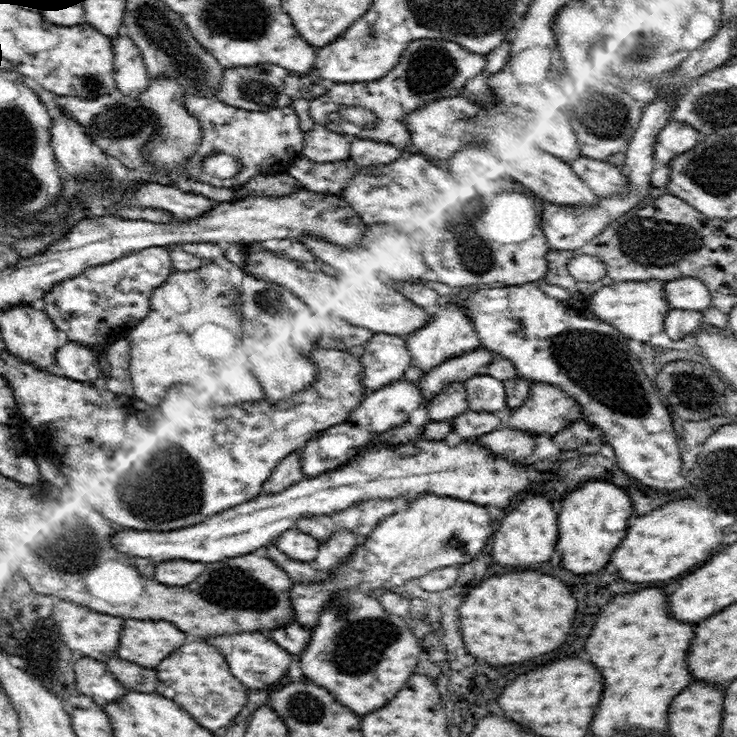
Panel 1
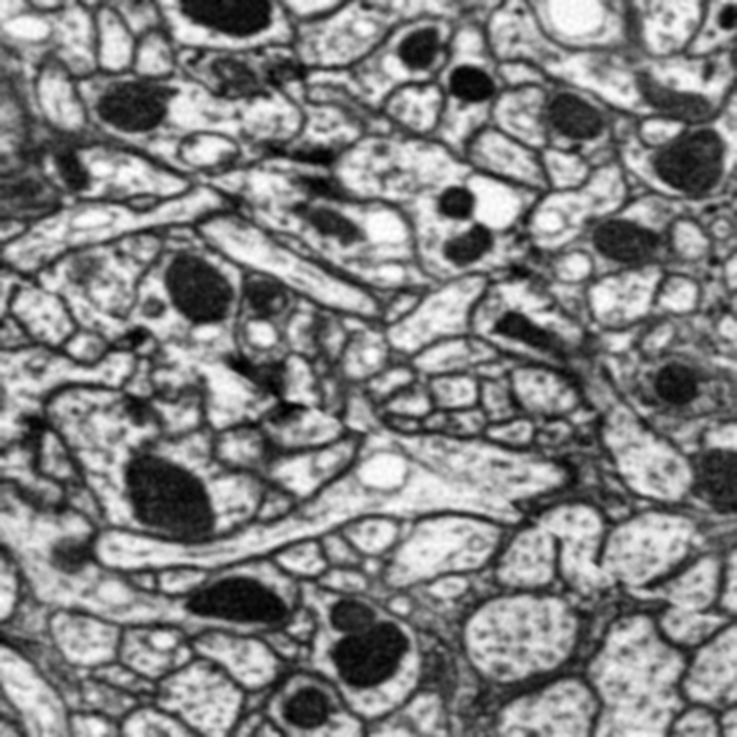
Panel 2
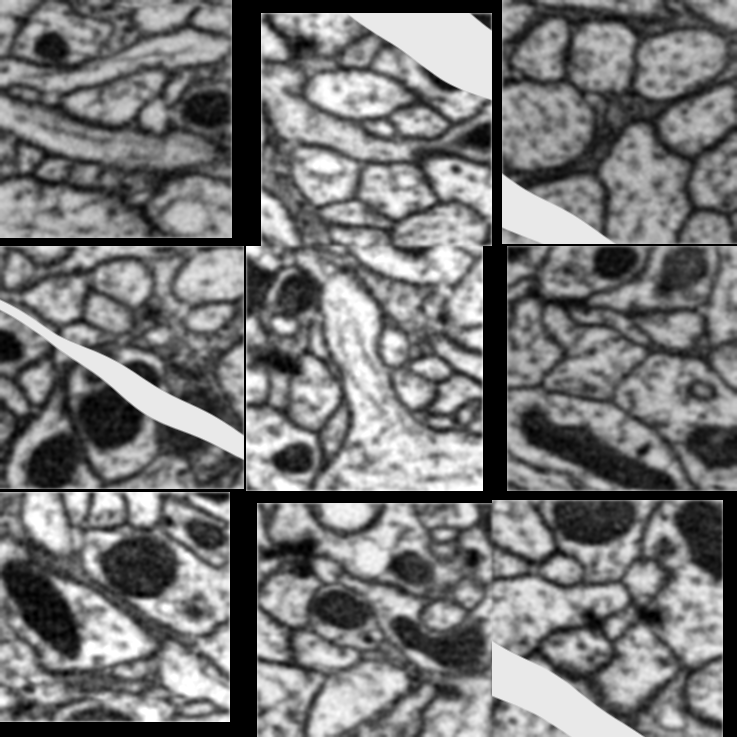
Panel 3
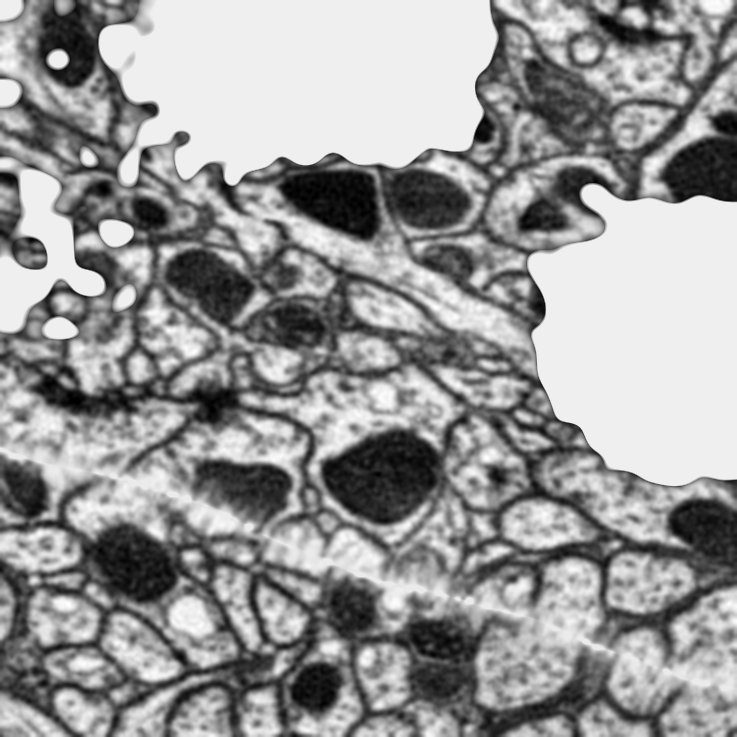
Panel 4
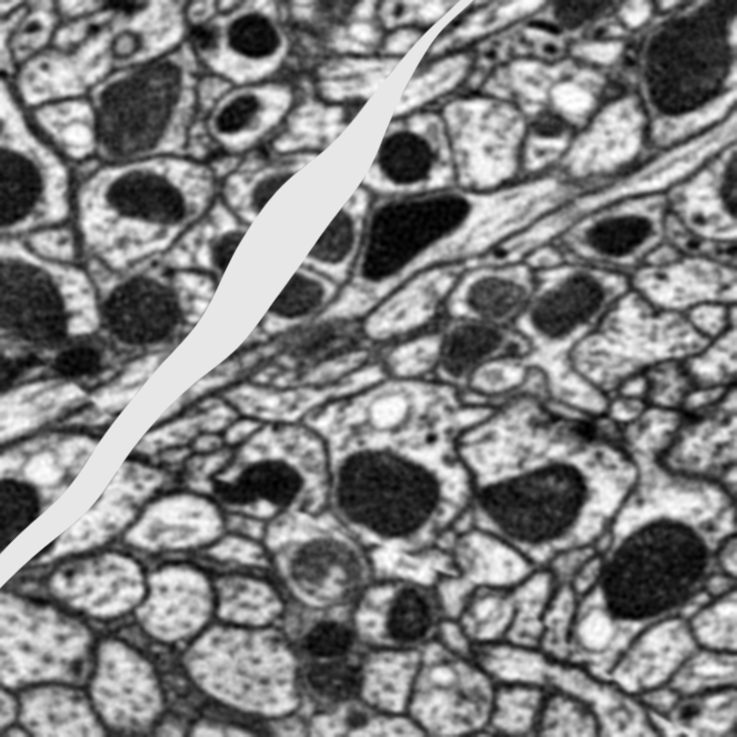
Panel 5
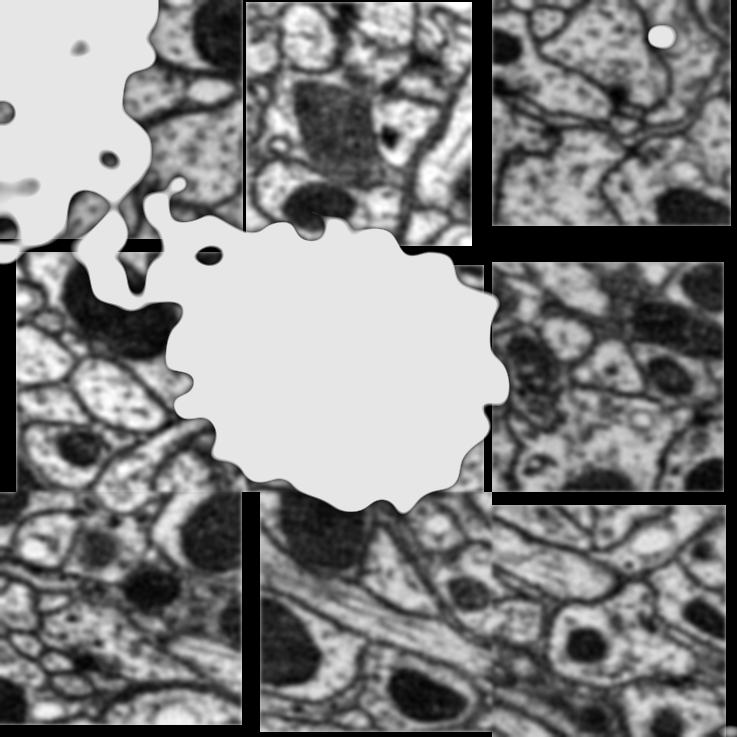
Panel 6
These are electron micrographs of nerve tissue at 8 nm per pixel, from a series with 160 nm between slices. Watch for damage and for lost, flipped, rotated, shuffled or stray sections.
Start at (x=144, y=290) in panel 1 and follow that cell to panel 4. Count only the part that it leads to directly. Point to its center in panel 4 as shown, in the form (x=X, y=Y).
(x=114, y=272)

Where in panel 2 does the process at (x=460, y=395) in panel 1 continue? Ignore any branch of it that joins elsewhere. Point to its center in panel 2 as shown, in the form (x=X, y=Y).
(x=416, y=402)

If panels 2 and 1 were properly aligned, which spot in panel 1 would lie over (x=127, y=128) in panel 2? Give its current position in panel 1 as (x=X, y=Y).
(x=134, y=139)

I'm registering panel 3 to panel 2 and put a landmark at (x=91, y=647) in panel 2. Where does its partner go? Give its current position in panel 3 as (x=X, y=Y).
(x=337, y=188)

